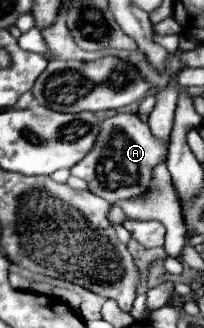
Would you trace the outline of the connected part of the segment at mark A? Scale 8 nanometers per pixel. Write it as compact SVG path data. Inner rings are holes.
M118 113L102 121L102 129L94 149L78 165L74 165L70 173L84 179L88 183L88 191L114 205L122 199L142 197L150 187L152 169L158 163L166 161L166 157L168 143L154 137L148 123L132 113Z

